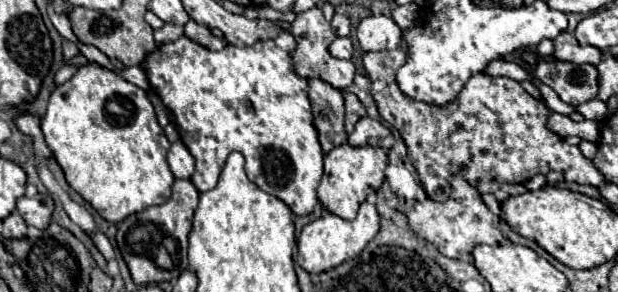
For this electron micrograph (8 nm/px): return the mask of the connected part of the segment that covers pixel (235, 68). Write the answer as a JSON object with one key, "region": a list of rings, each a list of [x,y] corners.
{"region":[[[281,31],[275,39],[257,41],[251,47],[225,45],[221,51],[211,51],[189,37],[159,45],[141,61],[141,69],[149,79],[151,89],[161,97],[165,107],[175,117],[175,127],[195,159],[191,183],[199,191],[209,191],[217,185],[221,169],[233,151],[243,153],[249,179],[263,191],[285,201],[295,215],[307,215],[317,203],[317,185],[323,175],[323,151],[313,123],[309,101],[309,81],[293,71],[293,51],[297,41],[291,33]]]}

